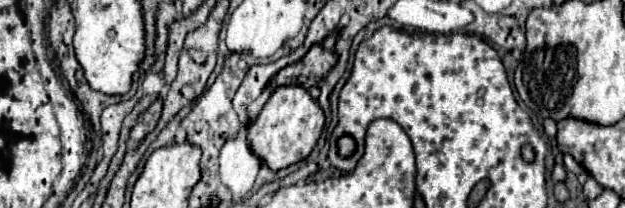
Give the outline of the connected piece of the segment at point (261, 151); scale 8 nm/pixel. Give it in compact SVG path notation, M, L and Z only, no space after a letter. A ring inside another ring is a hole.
M278 86L260 114L248 124L248 144L254 154L274 172L304 160L316 146L324 128L324 112L306 88Z

